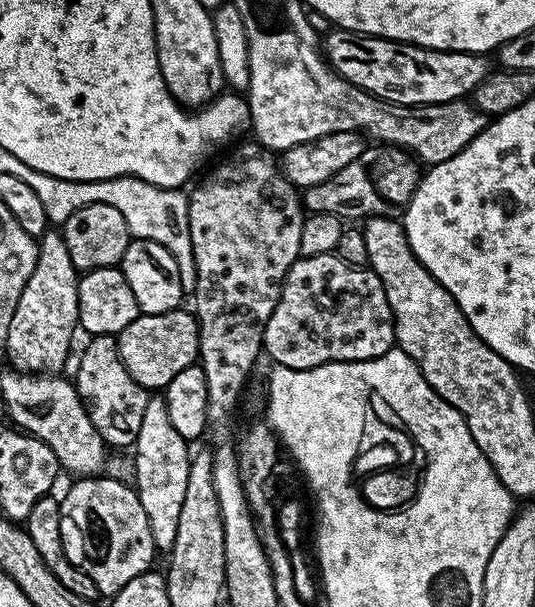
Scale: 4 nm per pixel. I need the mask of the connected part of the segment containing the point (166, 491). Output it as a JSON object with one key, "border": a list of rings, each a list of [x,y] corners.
{"border":[[[159,395],[148,396],[145,419],[141,419],[141,431],[133,446],[135,452],[135,481],[133,488],[139,494],[141,507],[149,519],[156,550],[170,551],[177,539],[177,519],[181,519],[181,507],[185,503],[185,487],[189,484],[189,467],[193,456],[189,442],[173,427],[169,419],[166,400]]]}

